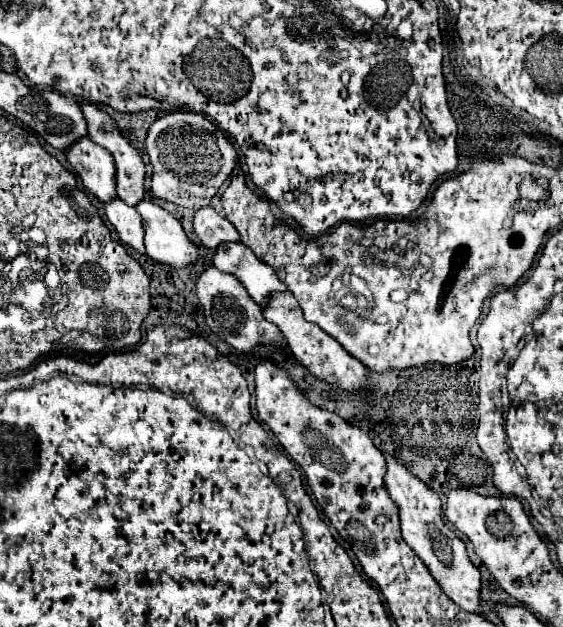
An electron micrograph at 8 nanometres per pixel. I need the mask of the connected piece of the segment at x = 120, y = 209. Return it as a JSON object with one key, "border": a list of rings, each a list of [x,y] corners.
{"border":[[[113,199],[105,203],[105,213],[107,213],[109,223],[119,233],[119,241],[123,245],[133,247],[137,253],[145,255],[143,223],[141,223],[141,215],[137,213],[137,209],[125,205],[121,199]]]}

